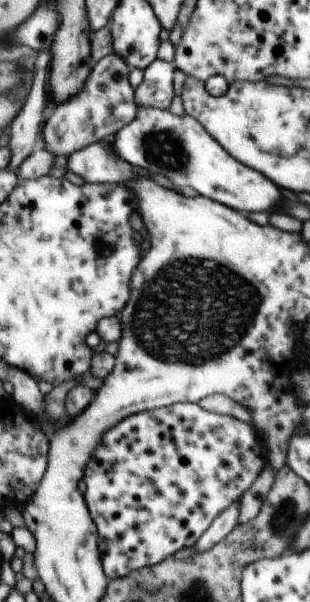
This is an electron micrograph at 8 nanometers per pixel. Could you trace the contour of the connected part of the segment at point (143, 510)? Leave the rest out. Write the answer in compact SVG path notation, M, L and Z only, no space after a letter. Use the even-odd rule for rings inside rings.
M174 403L164 408L142 411L126 417L124 421L114 425L102 436L101 442L95 447L95 452L83 473L83 480L86 485L83 494L97 526L98 538L100 538L101 566L104 568L104 573L108 576L108 579L125 577L135 570L144 569L147 566L164 561L166 557L176 553L177 550L194 546L212 524L214 517L218 516L221 510L224 510L228 505L238 500L241 494L253 484L263 468L262 448L260 448L249 423L232 418L230 415L211 413L203 407L199 407L198 403Z

